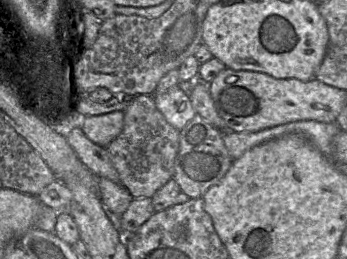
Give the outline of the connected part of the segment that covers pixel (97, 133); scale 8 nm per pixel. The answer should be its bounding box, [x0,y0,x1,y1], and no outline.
[82,111,123,147]

